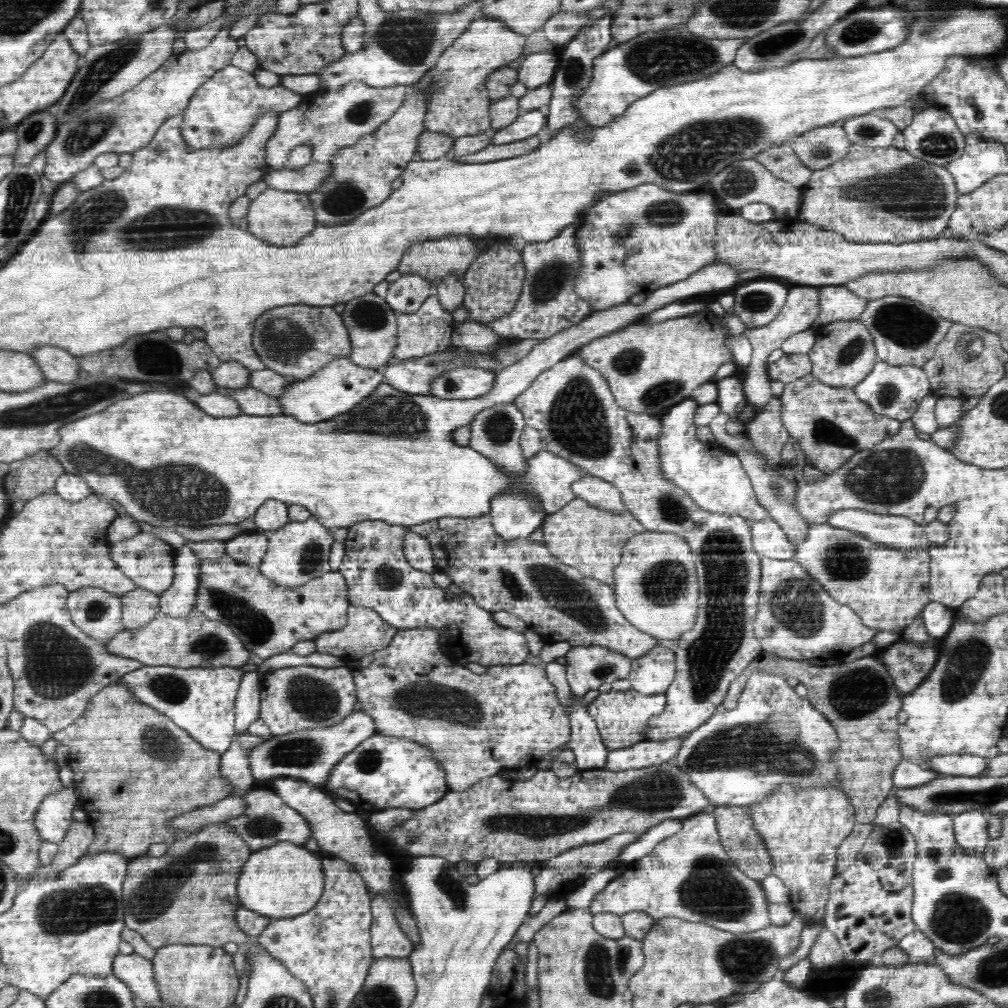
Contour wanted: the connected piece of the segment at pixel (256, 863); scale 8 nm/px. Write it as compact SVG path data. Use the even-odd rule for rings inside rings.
M278 842L274 846L251 853L236 882L242 907L272 919L295 917L312 910L323 894L323 856L310 852L292 842Z

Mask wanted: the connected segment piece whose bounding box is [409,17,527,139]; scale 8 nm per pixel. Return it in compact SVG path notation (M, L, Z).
M481 17L471 22L452 46L444 50L436 66L428 70L416 84L409 86L409 98L424 97L424 130L446 133L457 139L490 129L490 102L483 84L496 68L514 62L523 54L526 39L494 18Z

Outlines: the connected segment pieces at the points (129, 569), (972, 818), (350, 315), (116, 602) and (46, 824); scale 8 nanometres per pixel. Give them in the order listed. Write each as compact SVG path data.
M140 531L140 534L120 540L108 542L108 557L124 576L132 579L137 587L162 594L172 584L174 578L173 556L174 549L154 533Z
M968 810L952 816L956 843L969 854L983 857L991 840L986 815L980 810Z
M374 292L364 294L358 298L352 298L344 303L345 309L341 313L342 320L348 329L349 340L352 343L350 360L360 367L373 370L382 370L395 359L393 354L398 342L398 314L392 307Z
M88 586L72 591L67 609L76 626L92 639L109 643L122 630L122 601L116 594Z
M64 787L59 790L59 793L51 794L51 796L44 797L42 805L39 806L38 813L35 814L35 828L40 834L40 839L43 842L54 842L60 845L64 836L75 821L72 818L74 808L78 806L80 793L76 787Z

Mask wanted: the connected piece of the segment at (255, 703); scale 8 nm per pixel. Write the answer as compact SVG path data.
M248 671L240 680L240 688L236 694L234 711L236 711L235 730L244 732L261 712L260 681L257 671Z

